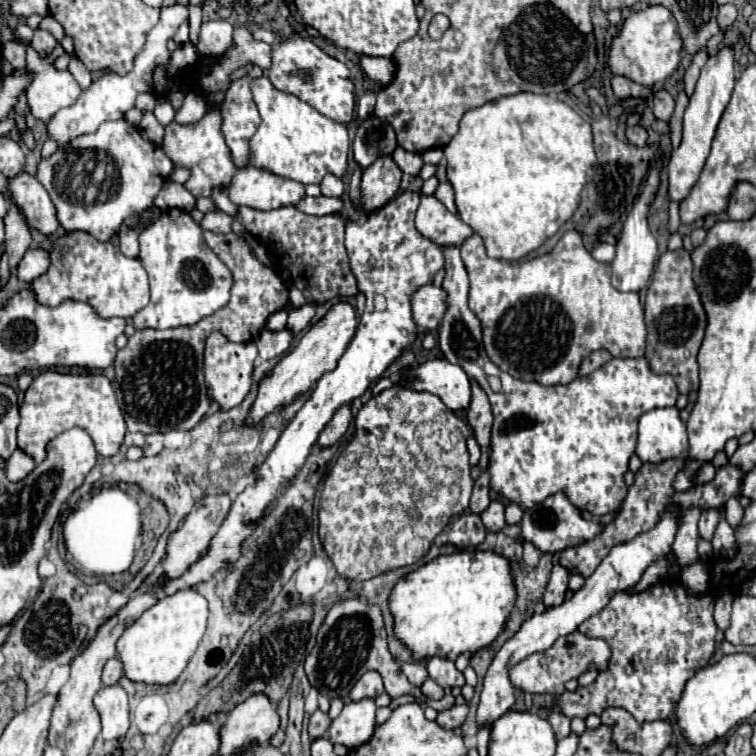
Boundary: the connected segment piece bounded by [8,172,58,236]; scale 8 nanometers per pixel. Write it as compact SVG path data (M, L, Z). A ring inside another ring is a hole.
M20 172L10 180L8 192L12 202L16 202L26 216L30 228L36 228L42 234L54 234L58 230L56 208L50 204L50 196L46 188L30 174Z

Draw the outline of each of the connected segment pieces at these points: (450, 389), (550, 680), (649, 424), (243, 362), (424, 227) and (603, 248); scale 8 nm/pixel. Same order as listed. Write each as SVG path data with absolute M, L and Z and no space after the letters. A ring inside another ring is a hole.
M434 358L418 366L406 366L400 370L400 374L406 386L438 396L448 410L462 410L470 404L468 374L446 358Z
M572 632L568 636L562 636L554 642L552 648L532 654L526 660L522 660L518 666L510 670L510 680L516 688L522 688L524 692L532 694L552 694L556 688L560 688L564 682L580 678L590 668L596 668L598 672L604 672L610 662L610 644L600 638L590 638L582 632Z
M654 408L640 418L636 454L640 456L642 462L664 462L688 454L686 424L680 420L678 408Z
M212 332L206 340L206 356L204 356L204 374L206 374L206 386L208 394L214 402L220 404L220 410L230 410L238 406L246 392L250 390L252 382L252 366L258 356L256 344L254 342L244 342L236 344L224 338L220 332Z
M422 196L422 202L416 210L416 228L424 238L432 240L440 248L462 246L462 242L474 234L466 222L448 212L446 206L434 196Z
M600 244L600 246L592 252L592 256L594 256L598 262L610 264L610 262L614 260L614 246L610 246L610 244Z

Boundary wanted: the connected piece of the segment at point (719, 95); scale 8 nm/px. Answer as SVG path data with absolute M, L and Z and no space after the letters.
M730 48L720 50L714 58L708 58L706 66L700 72L696 90L690 96L690 104L688 104L688 108L684 112L682 144L678 146L678 150L672 152L672 158L668 162L668 200L680 202L682 198L686 198L686 194L698 182L702 166L704 166L704 162L706 162L706 158L710 154L710 144L714 140L716 126L720 122L720 116L722 116L724 108L730 102L734 80L736 80L736 74L734 74L734 54L732 54Z

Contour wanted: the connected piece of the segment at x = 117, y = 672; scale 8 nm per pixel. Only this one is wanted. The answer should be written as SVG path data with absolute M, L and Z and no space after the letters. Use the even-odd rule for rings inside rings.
M112 658L106 662L104 666L104 672L102 672L102 684L104 686L110 686L110 684L118 684L118 680L124 676L124 670L122 670L122 662L120 658Z

